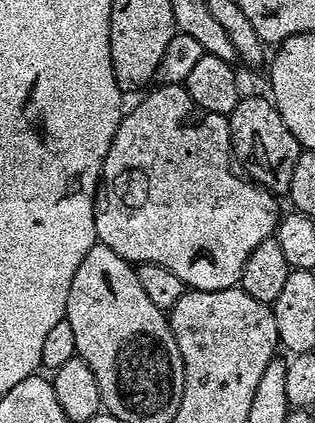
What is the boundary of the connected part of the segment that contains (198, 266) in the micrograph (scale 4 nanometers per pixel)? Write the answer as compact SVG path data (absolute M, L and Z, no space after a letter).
M158 84L156 88L150 88L144 94L146 97L130 113L128 110L122 116L119 127L113 136L111 147L105 156L93 215L97 240L100 244L111 247L111 251L115 251L115 255L119 255L124 261L137 265L155 264L161 268L166 268L189 289L219 291L220 289L234 288L241 280L243 263L247 263L247 255L251 255L251 251L255 251L255 247L259 247L259 243L263 243L267 238L274 236L279 220L278 214L273 214L277 209L276 203L273 202L276 201L274 194L239 175L234 166L234 170L229 166L231 150L229 147L229 118L226 114L212 113L206 109L200 109L191 99L191 95L186 91L184 84Z

